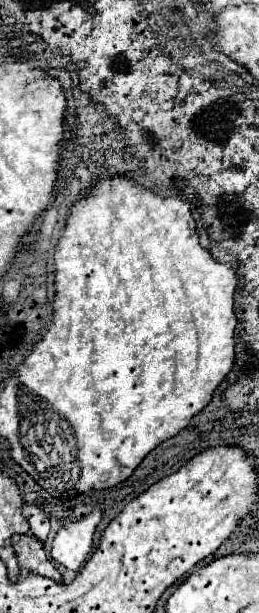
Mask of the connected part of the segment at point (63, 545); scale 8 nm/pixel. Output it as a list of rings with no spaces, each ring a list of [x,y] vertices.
[[[95,508],[89,516],[67,524],[53,538],[51,558],[67,570],[79,570],[91,554],[91,542],[97,524],[101,522],[101,510]]]

